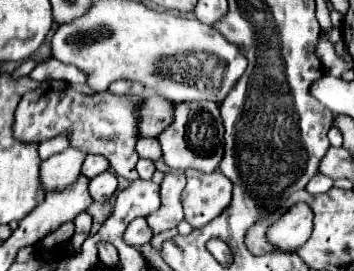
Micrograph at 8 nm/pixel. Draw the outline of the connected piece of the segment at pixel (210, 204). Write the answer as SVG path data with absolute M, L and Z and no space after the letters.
M188 170L186 178L188 184L182 192L184 218L192 224L192 228L202 228L220 216L230 204L232 182L220 172L204 174L198 170Z

